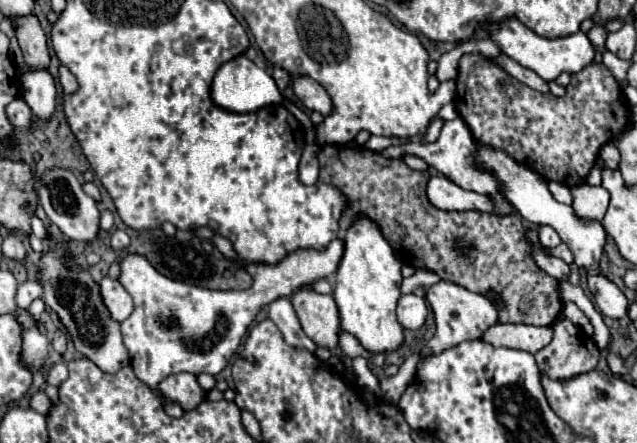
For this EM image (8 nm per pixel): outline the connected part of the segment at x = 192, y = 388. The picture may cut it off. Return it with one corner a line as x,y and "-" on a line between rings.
177,373
167,377
159,385
159,391
171,401
179,401
185,411
195,409
205,399
205,391
199,387
197,377
193,373

